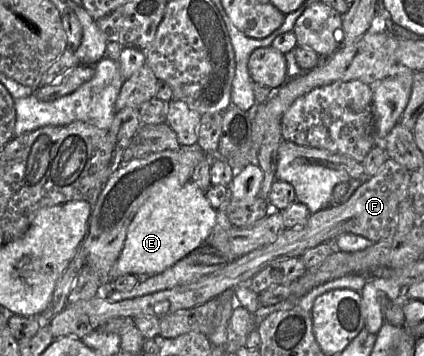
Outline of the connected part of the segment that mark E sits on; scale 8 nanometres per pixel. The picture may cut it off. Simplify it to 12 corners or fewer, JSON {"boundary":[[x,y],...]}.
{"boundary":[[192,180],[152,192],[132,219],[119,274],[163,272],[212,234]]}

